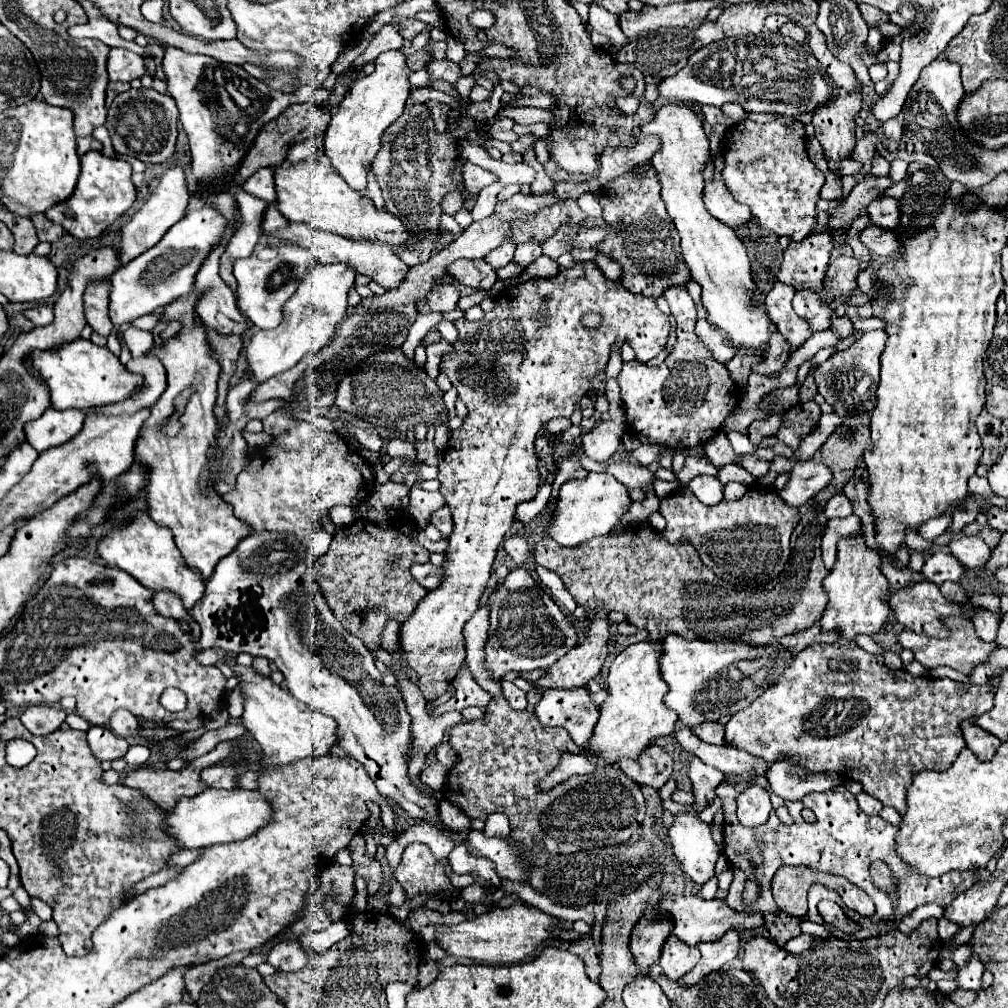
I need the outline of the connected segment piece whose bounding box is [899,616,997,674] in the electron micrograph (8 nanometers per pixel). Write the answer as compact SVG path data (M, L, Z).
M949 616L949 618L941 618L941 622L945 622L945 628L951 632L949 638L929 638L925 634L913 634L911 630L903 630L899 634L899 644L903 648L909 648L915 654L915 660L921 662L925 668L935 668L935 666L949 666L961 674L971 674L973 668L987 660L987 656L991 654L991 650L997 648L995 642L983 642L975 636L975 626L971 620L965 620L963 616Z

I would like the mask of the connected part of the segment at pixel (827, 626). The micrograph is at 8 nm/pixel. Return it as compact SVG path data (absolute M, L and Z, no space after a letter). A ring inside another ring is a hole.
M855 534L839 542L837 562L825 578L825 590L829 604L821 618L823 632L837 630L845 640L853 642L857 634L877 634L889 616L889 606L881 600L881 596L889 592L889 582L881 572L881 556L865 544L863 534Z

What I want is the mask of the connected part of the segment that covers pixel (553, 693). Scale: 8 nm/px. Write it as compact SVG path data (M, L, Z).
M547 690L535 706L535 714L545 726L563 726L579 746L591 738L599 718L599 706L589 698L589 690Z

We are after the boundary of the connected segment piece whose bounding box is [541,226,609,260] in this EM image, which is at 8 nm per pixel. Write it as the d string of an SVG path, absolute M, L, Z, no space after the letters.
M561 226L555 236L551 236L541 248L543 254L557 260L561 254L571 252L573 248L593 248L597 242L601 242L609 232L609 226L573 226L565 228Z

